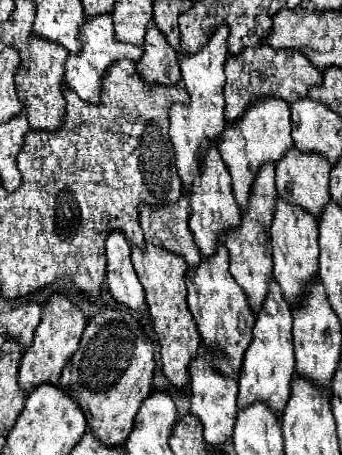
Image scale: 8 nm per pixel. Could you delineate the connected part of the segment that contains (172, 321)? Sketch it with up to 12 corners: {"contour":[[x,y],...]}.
{"contour":[[131,245],[163,371],[189,383],[201,335],[187,307],[185,259]]}

